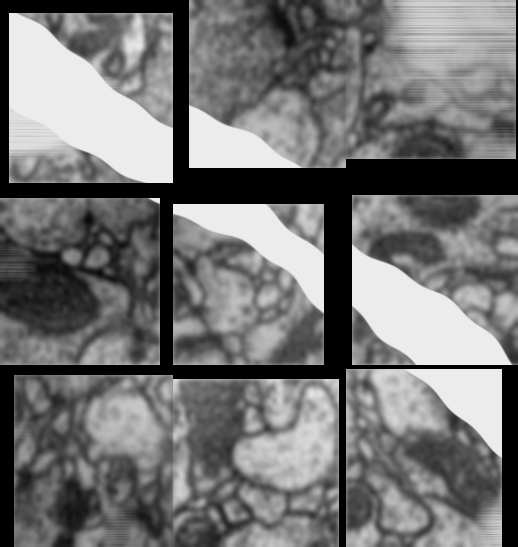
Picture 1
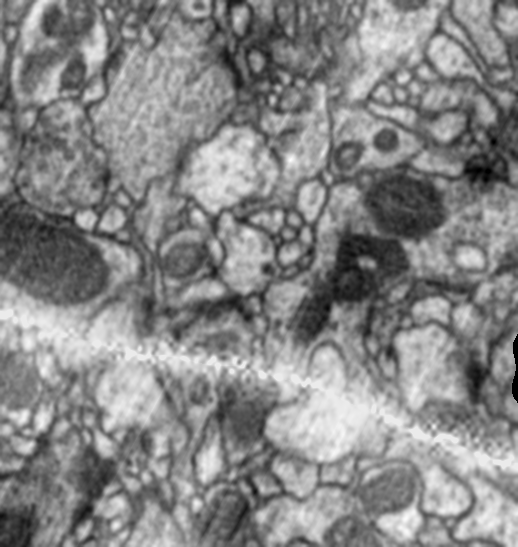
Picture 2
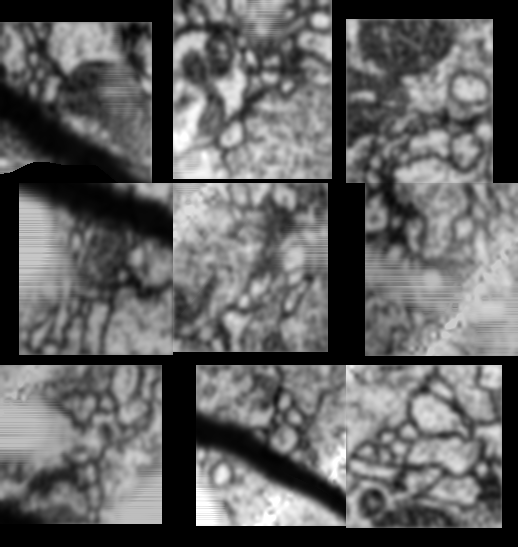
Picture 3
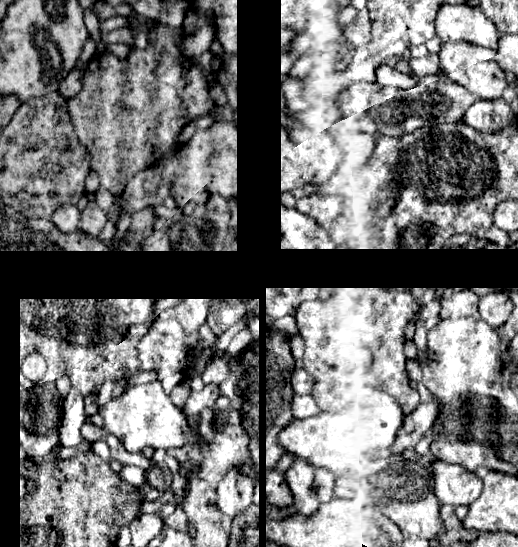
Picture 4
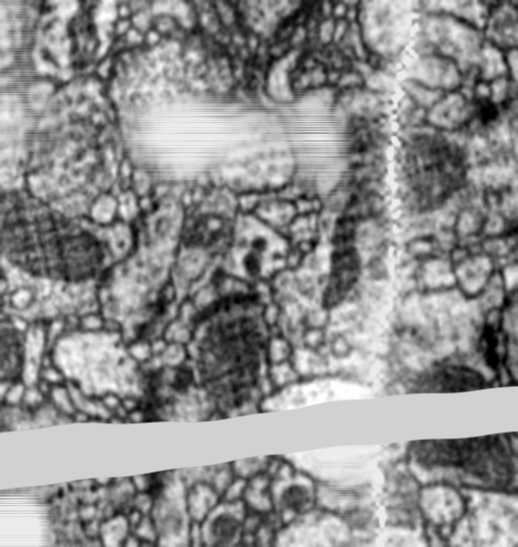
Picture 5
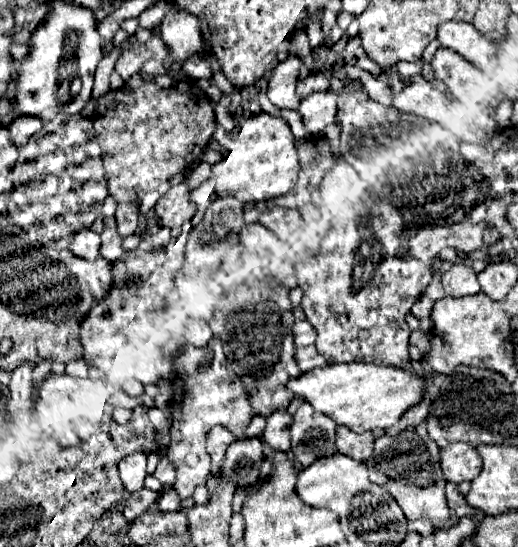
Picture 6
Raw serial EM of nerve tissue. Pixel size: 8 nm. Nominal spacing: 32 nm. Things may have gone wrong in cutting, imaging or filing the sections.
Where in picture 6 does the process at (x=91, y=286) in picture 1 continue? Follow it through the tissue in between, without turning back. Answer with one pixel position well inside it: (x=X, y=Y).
(x=37, y=296)

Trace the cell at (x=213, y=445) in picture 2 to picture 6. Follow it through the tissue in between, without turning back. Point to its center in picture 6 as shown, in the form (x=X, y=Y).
(x=218, y=439)

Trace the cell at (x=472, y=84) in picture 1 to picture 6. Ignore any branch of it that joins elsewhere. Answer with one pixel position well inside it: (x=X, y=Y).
(x=420, y=98)

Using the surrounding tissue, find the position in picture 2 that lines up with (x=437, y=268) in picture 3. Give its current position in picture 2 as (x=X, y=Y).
(x=262, y=51)

